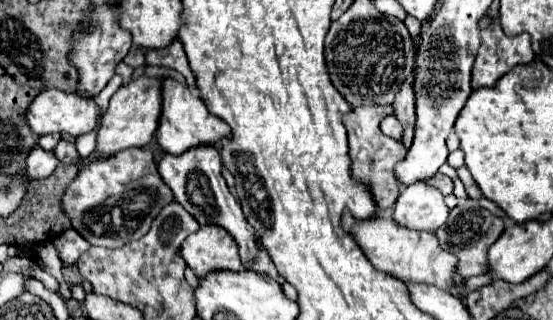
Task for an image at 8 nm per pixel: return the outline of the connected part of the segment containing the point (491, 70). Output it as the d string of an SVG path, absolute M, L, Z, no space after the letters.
M486 18L482 26L482 46L472 68L472 88L494 86L494 82L516 64L526 64L534 58L530 34L504 34L498 18Z

